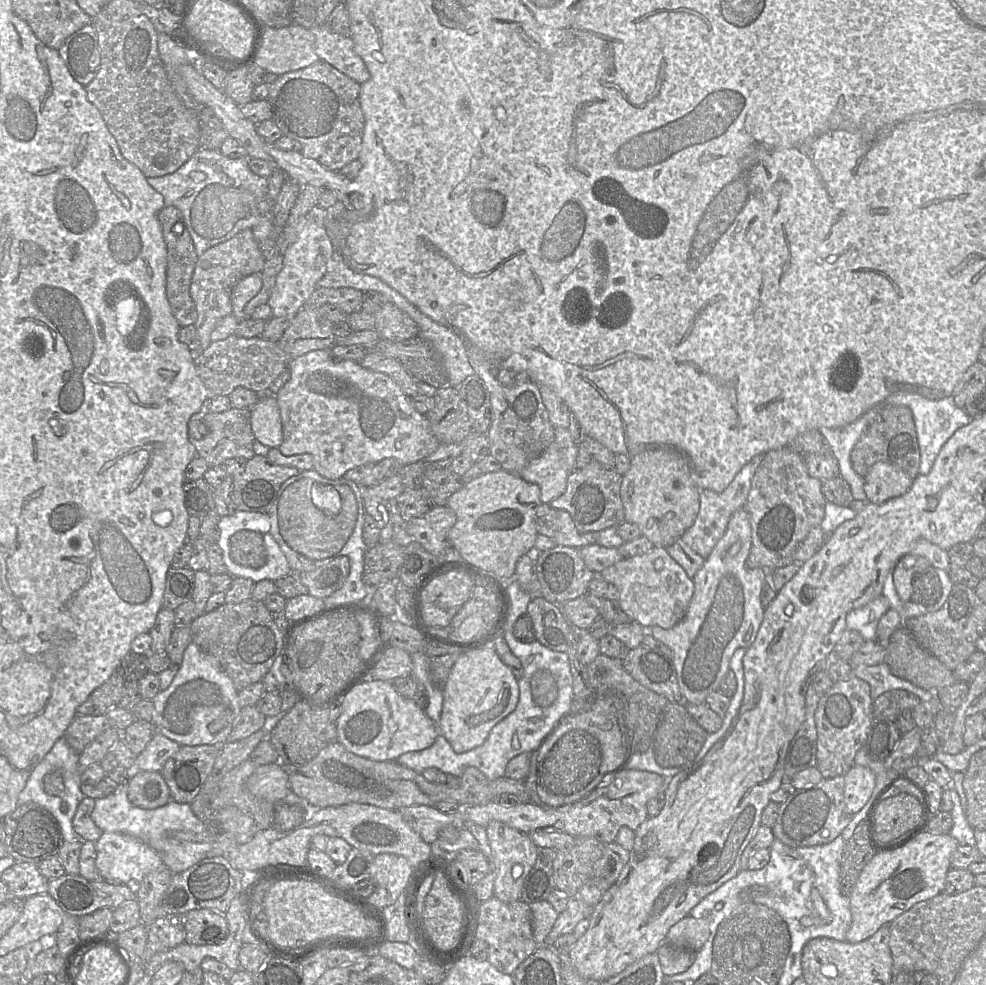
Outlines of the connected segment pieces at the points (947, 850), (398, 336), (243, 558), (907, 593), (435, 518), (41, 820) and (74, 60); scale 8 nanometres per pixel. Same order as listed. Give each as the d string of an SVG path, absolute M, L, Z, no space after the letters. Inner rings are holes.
M927 831L898 850L875 854L864 866L849 896L852 923L846 933L846 941L849 943L864 941L876 933L881 926L890 924L915 904L942 893L946 875L951 869L951 856L958 846L957 840L949 834L934 834Z
M391 302L384 304L375 317L374 330L381 340L401 342L419 336L417 323Z
M241 530L230 538L230 557L236 564L259 569L268 562L268 551L264 534L252 530Z
M907 553L896 563L893 583L902 601L918 606L919 615L939 610L953 586L947 571L933 567L926 558L911 553Z
M447 505L432 506L426 514L408 521L407 532L426 551L441 560L447 534L455 522L456 514Z
M35 803L18 805L13 812L7 814L2 819L2 822L4 824L7 853L15 859L16 862L30 862L38 865L47 858L59 855L60 849L64 843L60 827L54 817L39 805Z
M91 23L70 35L58 49L72 77L87 86L100 68L98 36Z

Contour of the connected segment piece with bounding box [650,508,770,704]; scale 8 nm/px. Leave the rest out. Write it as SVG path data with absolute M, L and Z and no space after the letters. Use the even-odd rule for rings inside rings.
M740 508L732 514L724 535L693 577L694 594L684 618L669 629L659 626L650 628L653 637L672 651L683 703L704 703L711 692L717 691L721 680L730 670L729 662L735 650L738 648L748 649L756 639L765 610L761 603L761 592L763 585L769 580L770 573L763 568L749 569L746 566L750 549L751 525L749 515L744 508Z

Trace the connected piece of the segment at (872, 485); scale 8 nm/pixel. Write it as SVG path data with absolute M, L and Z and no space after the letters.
M887 462L875 463L863 478L867 502L875 504L905 494L913 482L903 470Z

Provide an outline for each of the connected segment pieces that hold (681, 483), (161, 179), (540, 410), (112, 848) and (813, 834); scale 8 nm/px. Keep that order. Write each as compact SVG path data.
M668 446L647 449L631 458L621 482L620 497L625 521L638 525L654 547L667 548L681 538L700 508L700 489L692 478L688 457Z
M199 149L177 171L147 178L149 185L163 196L165 206L175 206L181 211L198 257L237 233L252 229L264 213L272 210L269 180L250 170L250 158L247 155L231 159L219 149Z
M471 359L469 363L490 393L491 424L487 432L490 455L500 462L502 469L519 475L555 439L554 427L549 420L539 386L534 381L528 380L506 387L497 380L490 360Z
M103 832L95 842L96 867L103 880L113 883L137 885L149 873L164 865L161 856L140 840L122 833Z
M844 776L822 779L813 786L795 790L783 803L779 804L773 835L791 848L828 844L841 835L855 814L850 814L844 798Z

